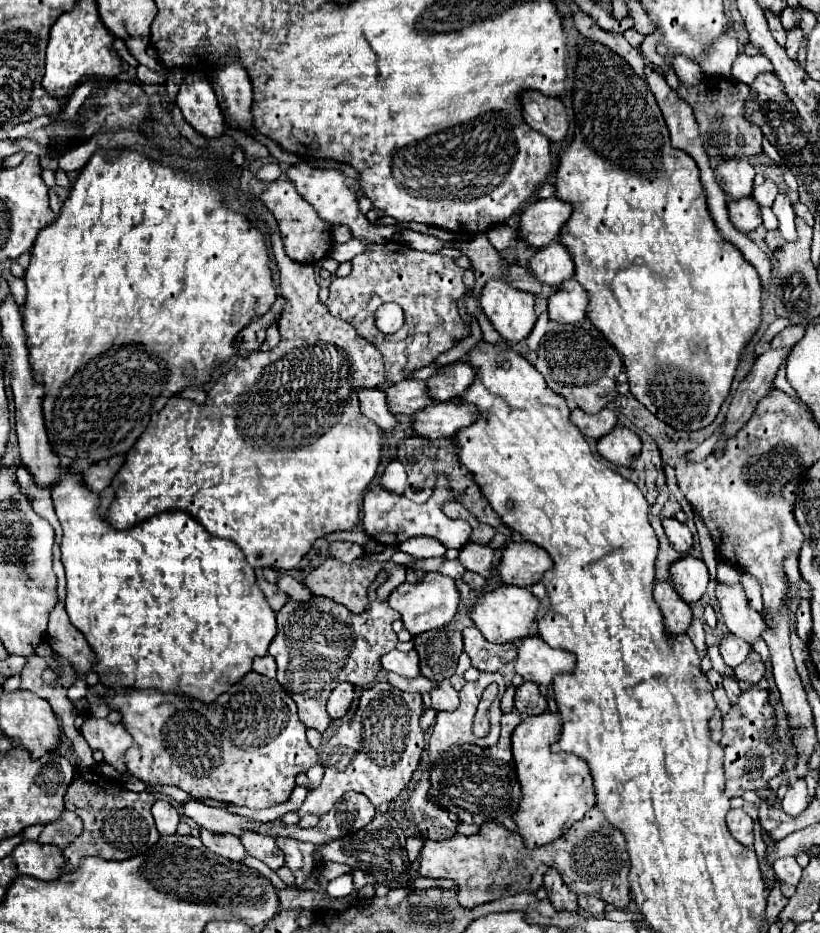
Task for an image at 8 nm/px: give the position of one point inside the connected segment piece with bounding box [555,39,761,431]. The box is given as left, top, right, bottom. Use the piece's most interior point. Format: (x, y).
(679, 303)

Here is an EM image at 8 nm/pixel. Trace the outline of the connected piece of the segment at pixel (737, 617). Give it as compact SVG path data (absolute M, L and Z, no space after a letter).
M719 583L717 599L723 621L733 635L745 639L749 645L757 643L763 637L765 619L755 609L751 609L741 585L725 587Z

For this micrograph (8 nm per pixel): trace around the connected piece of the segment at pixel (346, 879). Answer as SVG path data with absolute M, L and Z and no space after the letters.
M345 873L345 875L341 875L341 877L333 879L333 881L329 881L329 887L327 887L327 893L331 897L345 897L351 891L353 891L353 879L351 879L349 873Z

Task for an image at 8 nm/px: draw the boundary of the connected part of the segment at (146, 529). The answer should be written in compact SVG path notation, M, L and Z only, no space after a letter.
M63 471L61 479L51 487L51 495L53 495L55 513L63 527L61 561L65 565L65 575L67 575L67 615L69 615L71 623L85 635L87 643L95 651L97 667L93 667L93 669L99 673L101 683L105 683L107 687L139 687L139 689L153 687L159 691L177 691L181 695L201 699L203 703L211 703L221 693L225 693L233 683L237 683L245 673L251 671L251 663L255 657L267 653L267 647L271 645L271 641L277 633L275 613L255 583L255 579L257 579L255 569L245 561L241 549L233 541L209 535L205 531L205 527L201 527L201 523L197 523L185 511L163 511L139 525L119 531L119 529L111 527L105 517L99 515L101 497L99 497L99 493L93 493L87 489L81 473L65 473Z

